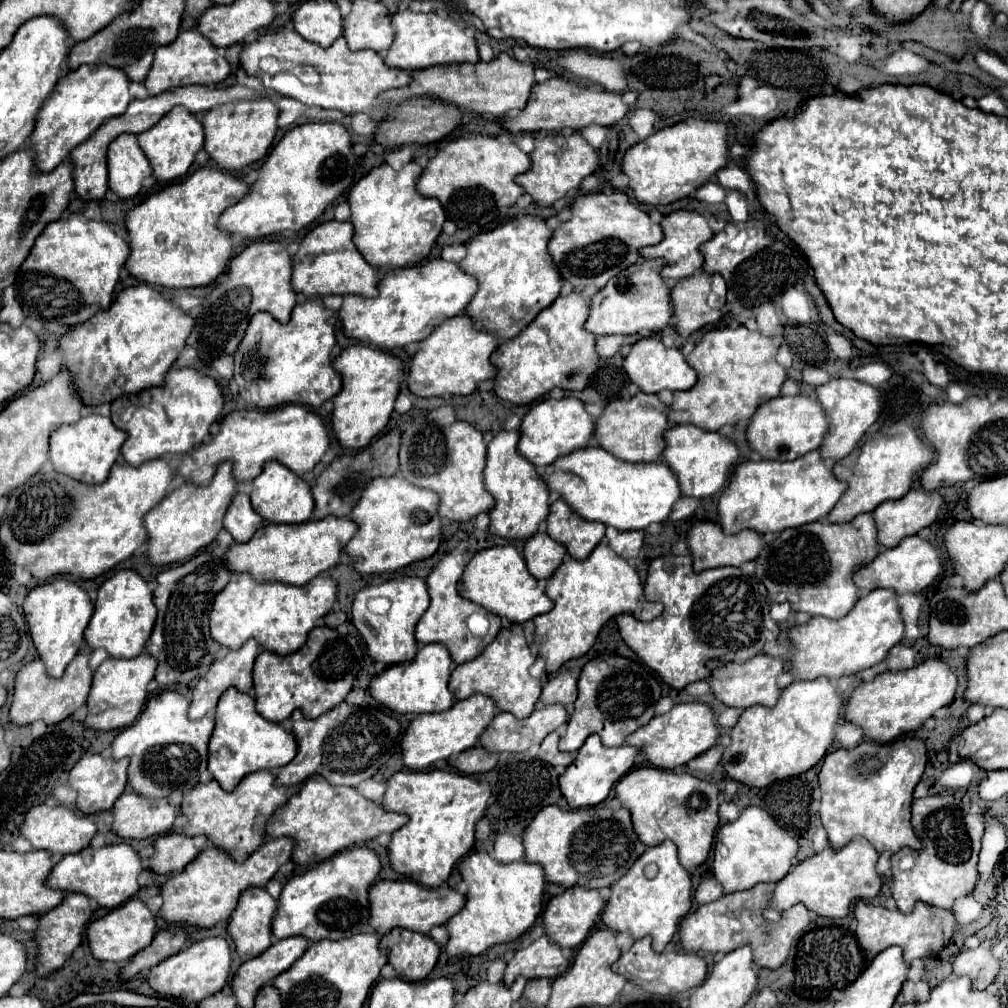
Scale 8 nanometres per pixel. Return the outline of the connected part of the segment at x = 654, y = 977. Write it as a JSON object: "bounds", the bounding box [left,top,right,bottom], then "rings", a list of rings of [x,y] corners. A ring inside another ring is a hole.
{"bounds":[612,937,708,995],"rings":[[[652,937],[638,939],[632,945],[632,949],[622,953],[622,957],[616,961],[616,965],[612,965],[612,971],[628,977],[628,981],[634,981],[636,985],[640,985],[642,989],[646,989],[654,995],[680,993],[680,991],[698,987],[704,981],[704,977],[708,973],[708,965],[700,955],[696,955],[696,953],[678,953],[678,951],[656,953],[656,951],[652,951],[650,945],[652,945]]]}

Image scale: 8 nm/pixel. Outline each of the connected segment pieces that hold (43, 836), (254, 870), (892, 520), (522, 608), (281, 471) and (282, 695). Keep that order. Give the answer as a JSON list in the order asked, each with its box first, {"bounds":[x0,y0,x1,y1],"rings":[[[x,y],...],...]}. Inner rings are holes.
[{"bounds":[20,805,96,855],"rings":[[[36,805],[26,813],[20,833],[32,843],[34,849],[46,849],[50,853],[68,855],[68,853],[80,853],[82,849],[86,849],[90,845],[92,837],[96,835],[96,823],[90,817],[78,815],[76,811],[72,811],[64,805],[58,805],[58,807]]]},{"bounds":[160,837,294,927],"rings":[[[290,837],[268,839],[244,863],[236,863],[228,851],[210,845],[190,865],[186,865],[184,871],[172,875],[162,885],[164,905],[160,909],[160,915],[168,923],[188,923],[198,927],[212,927],[216,923],[222,923],[234,913],[240,893],[250,885],[264,887],[274,877],[274,873],[292,859],[292,849],[294,839]]]},{"bounds":[872,489,942,547],"rings":[[[912,489],[900,501],[884,501],[872,513],[880,529],[880,545],[896,547],[904,537],[916,535],[920,529],[932,525],[940,507],[942,495],[922,489]]]},{"bounds":[462,545,554,623],"rings":[[[496,545],[476,553],[464,569],[462,597],[486,607],[498,617],[506,617],[512,623],[526,623],[542,613],[548,613],[554,603],[540,587],[538,579],[528,573],[524,557],[514,545]]]},{"bounds":[252,461,314,523],"rings":[[[268,461],[264,465],[264,471],[252,481],[252,507],[256,513],[260,513],[270,523],[304,523],[312,517],[314,511],[314,497],[310,491],[310,485],[300,479],[296,473],[292,473],[288,467],[280,465],[278,461]]]},{"bounds":[254,625,366,723],"rings":[[[326,625],[316,627],[302,649],[290,655],[278,655],[262,651],[254,665],[254,689],[258,713],[274,723],[282,723],[292,711],[302,709],[304,717],[316,719],[338,703],[342,703],[354,687],[354,681],[362,669],[366,649],[354,635],[340,635],[336,629]]]}]

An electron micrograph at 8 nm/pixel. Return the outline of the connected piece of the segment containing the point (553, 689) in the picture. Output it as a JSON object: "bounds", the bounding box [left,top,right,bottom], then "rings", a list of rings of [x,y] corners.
{"bounds":[540,671,578,705],"rings":[[[560,671],[556,677],[552,677],[540,695],[540,701],[546,703],[562,703],[562,705],[572,705],[578,697],[578,687],[576,687],[576,677],[572,671]]]}

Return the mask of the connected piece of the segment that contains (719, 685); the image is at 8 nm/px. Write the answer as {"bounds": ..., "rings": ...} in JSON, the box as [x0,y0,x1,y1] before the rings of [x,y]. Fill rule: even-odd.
{"bounds":[708,653,786,709],"rings":[[[760,653],[744,663],[726,663],[726,661],[710,661],[708,667],[712,669],[710,685],[716,697],[728,705],[728,707],[740,707],[748,709],[752,705],[776,705],[780,699],[782,689],[776,683],[776,677],[786,671],[782,657],[772,657],[766,653]]]}

